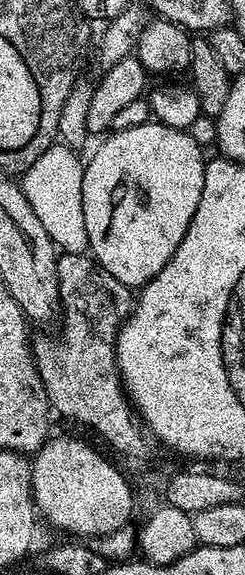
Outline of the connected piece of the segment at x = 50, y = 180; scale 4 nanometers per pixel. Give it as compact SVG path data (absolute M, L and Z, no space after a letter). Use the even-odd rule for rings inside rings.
M54 144L21 175L19 185L23 196L43 224L47 236L51 236L58 251L67 254L83 254L89 250L87 223L83 221L83 172L85 162L78 151L64 144Z

